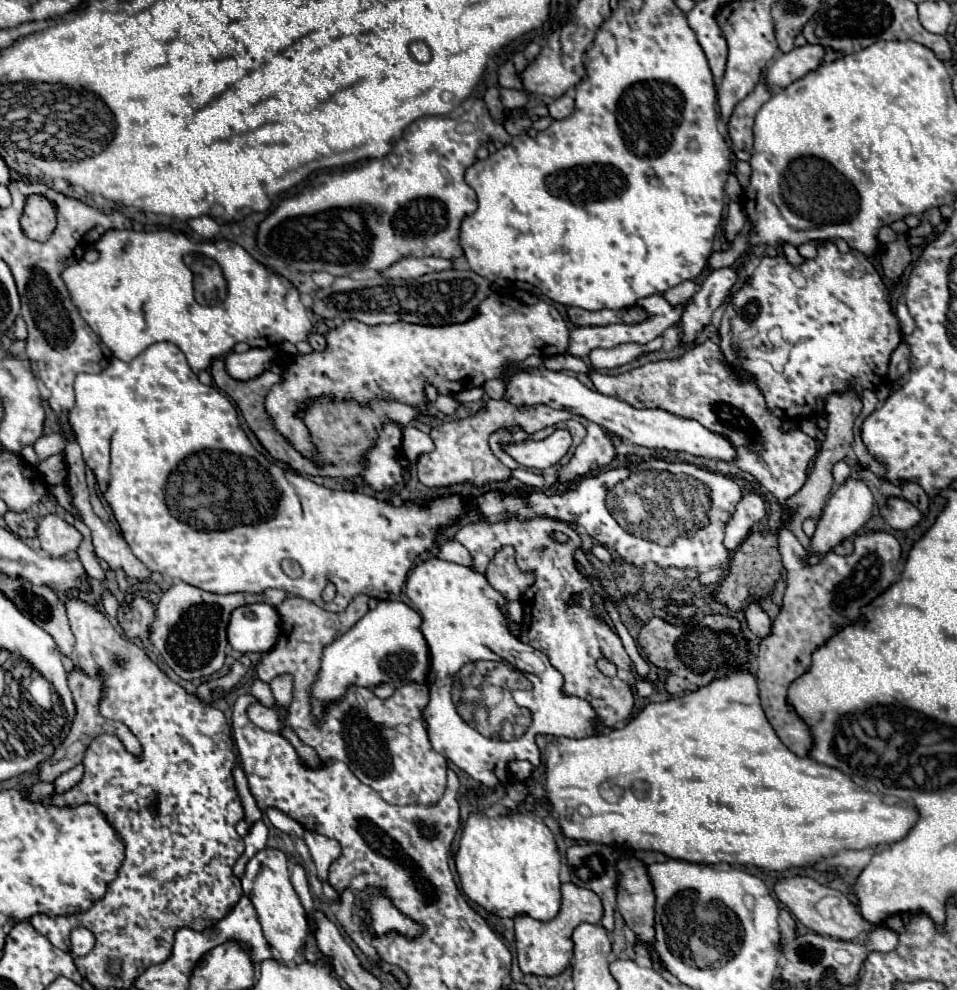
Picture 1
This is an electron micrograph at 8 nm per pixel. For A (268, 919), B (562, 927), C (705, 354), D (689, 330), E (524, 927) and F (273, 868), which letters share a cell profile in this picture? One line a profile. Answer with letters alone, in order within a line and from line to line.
A F
B E
C
D

